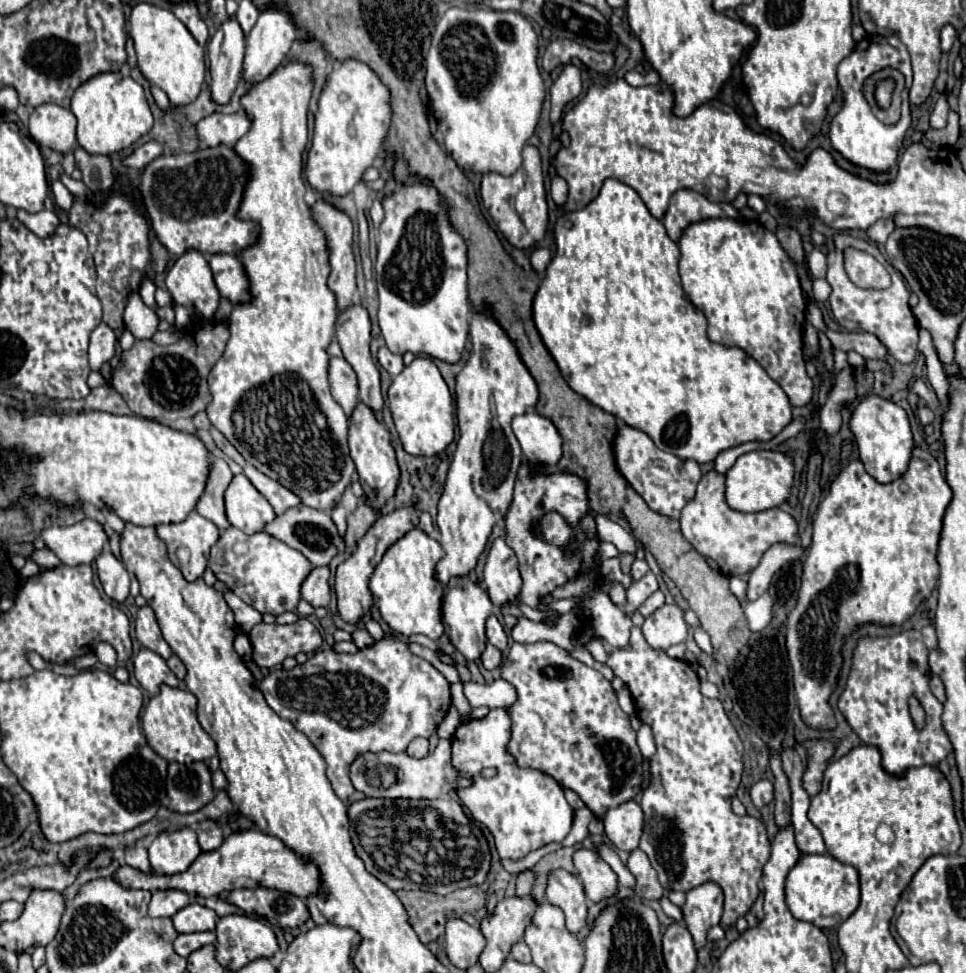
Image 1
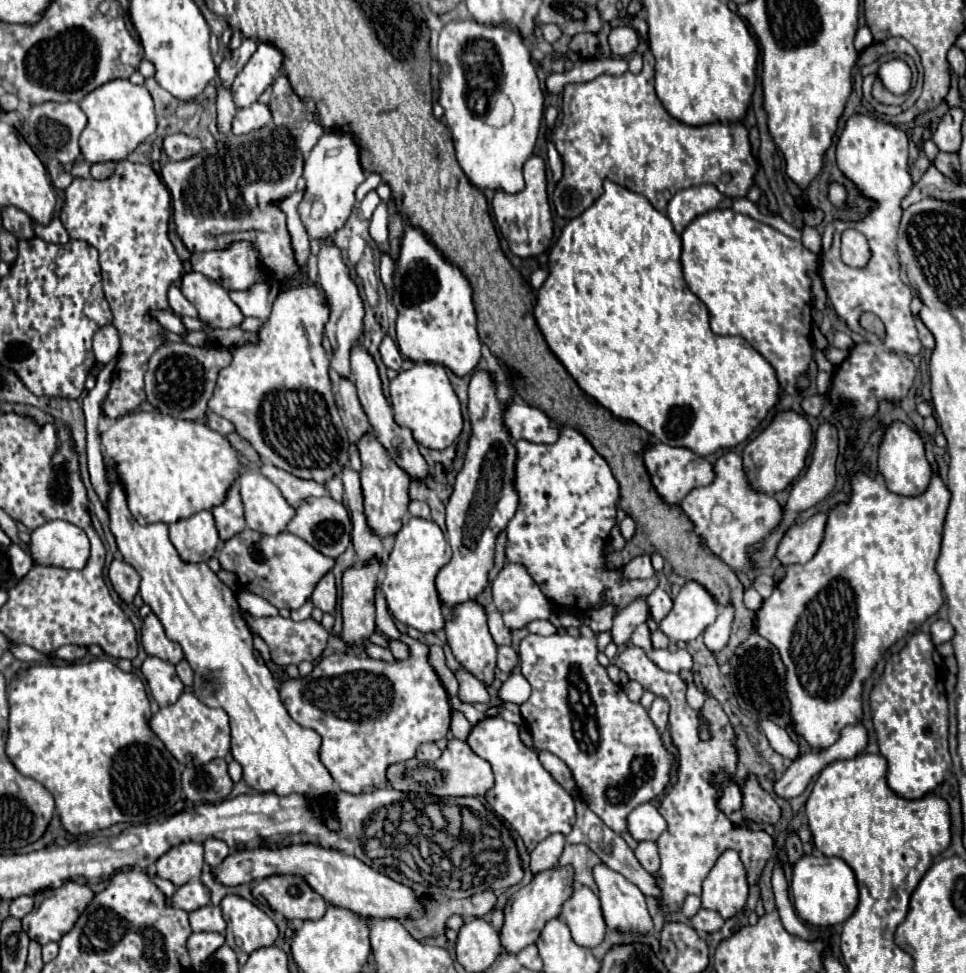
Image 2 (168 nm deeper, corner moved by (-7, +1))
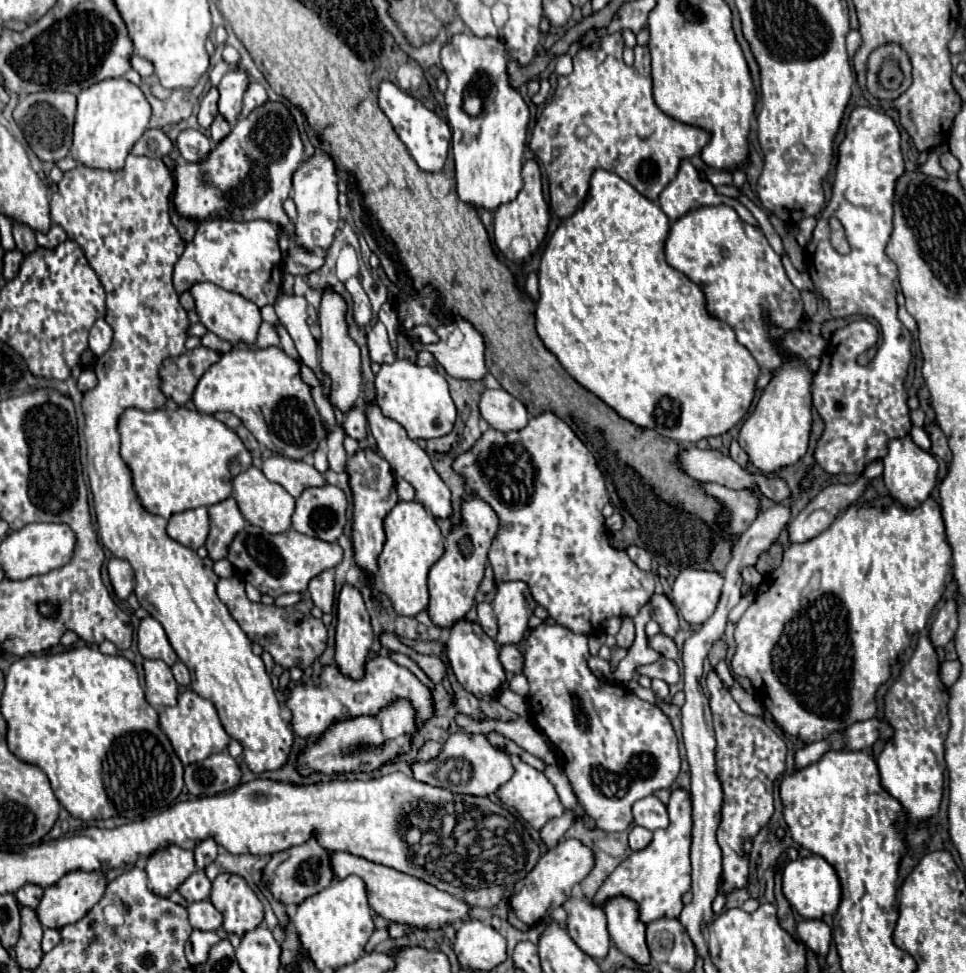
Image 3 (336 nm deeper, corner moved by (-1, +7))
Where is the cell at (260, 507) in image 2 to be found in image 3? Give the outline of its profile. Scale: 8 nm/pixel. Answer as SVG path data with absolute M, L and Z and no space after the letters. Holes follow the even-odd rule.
M250 467L234 477L234 499L240 507L240 513L250 525L256 525L272 535L288 531L292 527L292 513L294 513L294 503L296 503L294 497L280 485L270 483L264 477L264 473L256 467Z

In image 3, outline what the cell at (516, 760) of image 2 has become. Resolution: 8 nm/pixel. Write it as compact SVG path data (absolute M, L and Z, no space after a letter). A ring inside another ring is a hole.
M510 755L510 759L514 761L516 773L502 789L498 789L496 795L506 807L516 809L534 829L542 829L550 819L560 817L564 807L558 801L554 787L546 781L546 777L542 777L542 773L524 761L518 761L514 755Z

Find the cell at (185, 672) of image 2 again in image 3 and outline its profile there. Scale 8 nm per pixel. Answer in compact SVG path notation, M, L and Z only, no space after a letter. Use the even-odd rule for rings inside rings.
M178 661L174 667L172 667L172 673L176 677L176 683L182 685L182 687L188 687L190 685L190 673L186 669L186 665L182 661Z

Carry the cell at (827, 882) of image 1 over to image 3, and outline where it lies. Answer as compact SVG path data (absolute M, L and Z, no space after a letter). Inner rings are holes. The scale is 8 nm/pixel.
M810 855L804 859L790 861L782 873L782 893L788 899L788 903L806 919L822 919L824 915L834 913L842 897L840 881L834 867L826 863L820 855Z

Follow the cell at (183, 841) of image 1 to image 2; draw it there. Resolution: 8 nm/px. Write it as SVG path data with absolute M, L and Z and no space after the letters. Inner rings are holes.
M194 841L172 847L156 861L158 877L172 881L176 887L200 879L202 867L204 867L204 847L202 843Z

